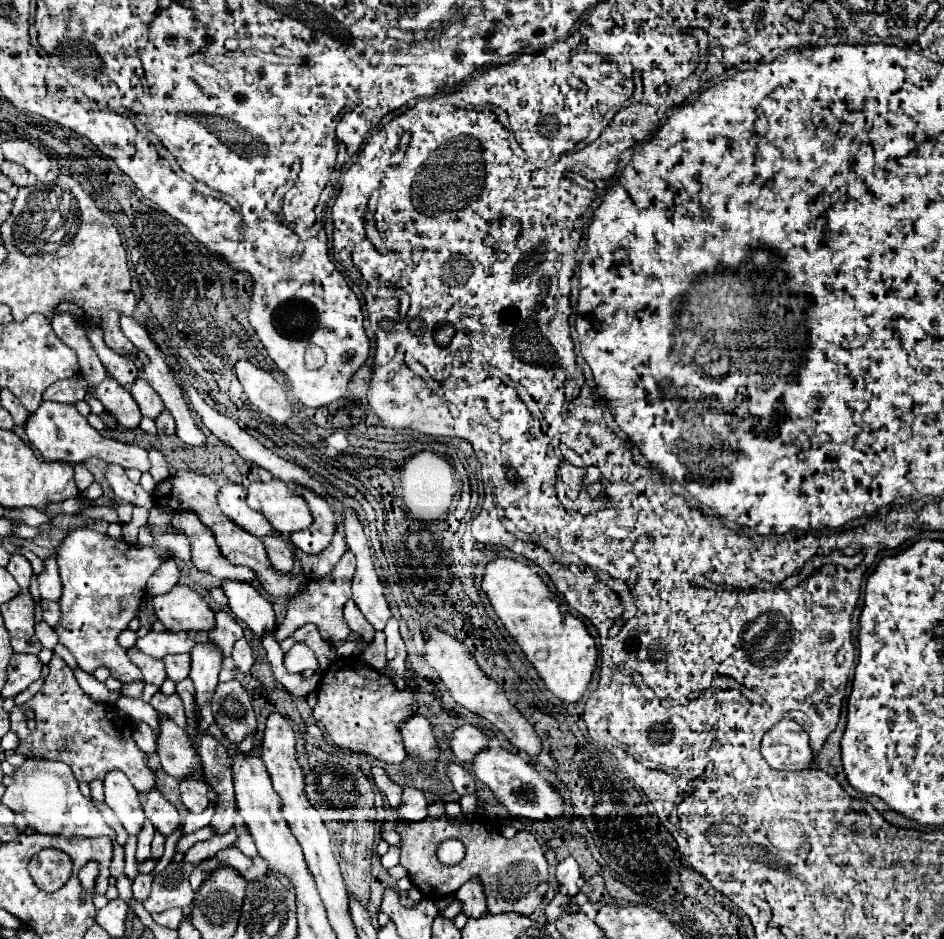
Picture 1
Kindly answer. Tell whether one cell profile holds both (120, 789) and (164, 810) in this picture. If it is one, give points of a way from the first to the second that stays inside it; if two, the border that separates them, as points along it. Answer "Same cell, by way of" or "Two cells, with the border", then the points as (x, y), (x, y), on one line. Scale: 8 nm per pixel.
Two cells, with the border (138, 793), (138, 795), (140, 796), (141, 806), (143, 807), (146, 816), (146, 821)

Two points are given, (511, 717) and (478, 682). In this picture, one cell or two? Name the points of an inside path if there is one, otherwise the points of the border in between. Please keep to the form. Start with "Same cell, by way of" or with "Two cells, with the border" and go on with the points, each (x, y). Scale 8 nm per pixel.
Same cell, by way of (494, 701)

